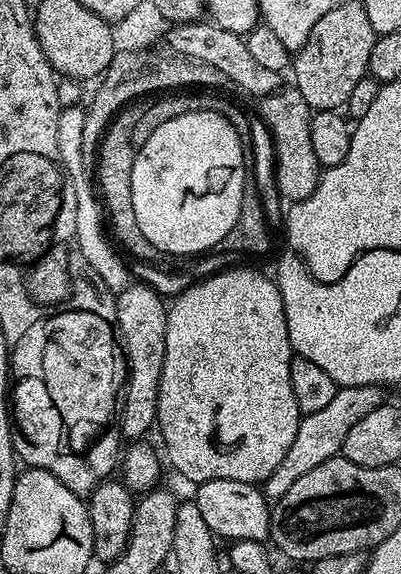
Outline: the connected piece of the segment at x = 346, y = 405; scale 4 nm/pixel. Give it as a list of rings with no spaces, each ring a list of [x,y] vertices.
[[[345,385],[337,388],[334,399],[330,399],[330,404],[322,407],[322,411],[314,411],[301,416],[298,435],[294,435],[294,443],[290,443],[290,451],[286,451],[286,459],[274,467],[274,471],[262,483],[265,497],[269,502],[276,502],[302,475],[309,471],[314,471],[318,463],[326,463],[326,459],[341,456],[346,435],[350,435],[350,427],[354,423],[359,423],[365,415],[370,415],[379,405],[385,404],[385,390],[375,385],[359,385],[350,387]]]

